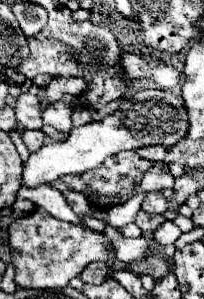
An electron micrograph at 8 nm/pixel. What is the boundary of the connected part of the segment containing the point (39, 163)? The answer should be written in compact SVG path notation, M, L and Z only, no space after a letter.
M145 90L139 94L133 92L123 98L121 108L115 114L103 118L101 122L89 122L85 126L73 128L67 140L51 142L33 152L23 166L21 186L37 188L69 174L87 172L97 168L107 156L113 156L121 150L137 150L153 144L169 148L183 140L183 136L187 136L187 110L183 108L183 100L179 96L169 94L169 90Z

